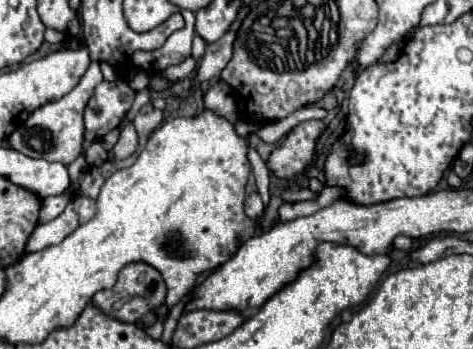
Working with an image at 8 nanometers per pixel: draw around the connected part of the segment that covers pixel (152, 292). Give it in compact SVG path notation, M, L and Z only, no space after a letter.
M136 262L136 264L128 264L126 268L120 270L118 282L112 290L100 290L98 294L94 294L92 304L98 310L102 310L102 314L112 316L116 320L130 322L130 324L142 320L146 326L152 326L156 322L154 310L158 306L162 306L164 300L166 300L166 284L164 284L160 272L144 262Z

